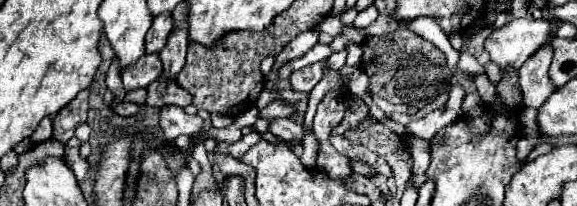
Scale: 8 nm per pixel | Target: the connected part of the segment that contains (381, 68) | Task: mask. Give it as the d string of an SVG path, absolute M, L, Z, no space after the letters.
M397 29L385 35L365 37L361 43L363 57L361 69L369 77L371 95L383 97L389 103L403 103L423 109L439 93L445 93L451 87L451 71L445 65L445 55L433 43L415 35L411 29Z

